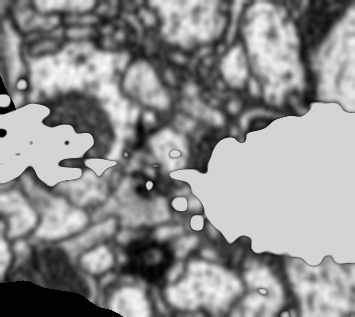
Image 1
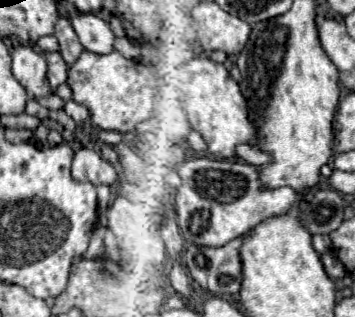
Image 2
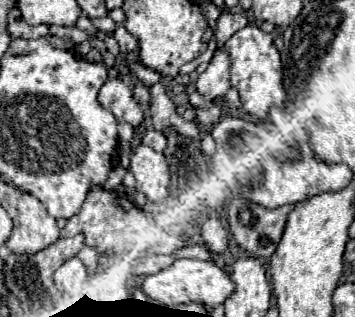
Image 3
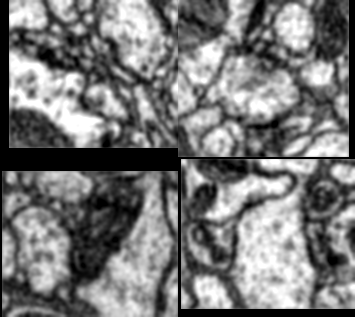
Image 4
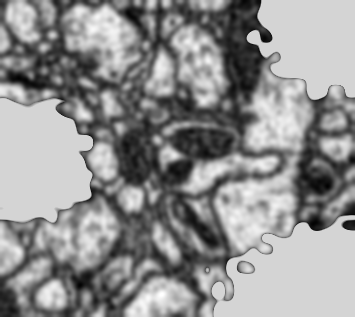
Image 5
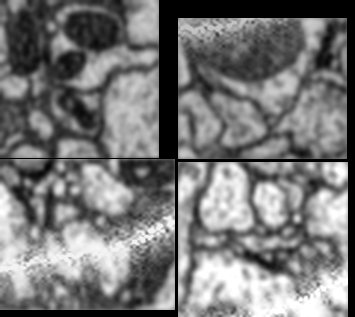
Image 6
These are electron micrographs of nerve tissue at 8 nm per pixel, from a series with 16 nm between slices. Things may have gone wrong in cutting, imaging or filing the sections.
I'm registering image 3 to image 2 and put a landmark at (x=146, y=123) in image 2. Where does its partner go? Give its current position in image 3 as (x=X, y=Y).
(x=188, y=65)

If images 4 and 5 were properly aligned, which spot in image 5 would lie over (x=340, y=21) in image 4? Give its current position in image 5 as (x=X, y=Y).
(x=140, y=152)

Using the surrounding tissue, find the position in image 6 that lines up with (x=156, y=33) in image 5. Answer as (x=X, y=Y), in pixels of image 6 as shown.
(x=45, y=220)

